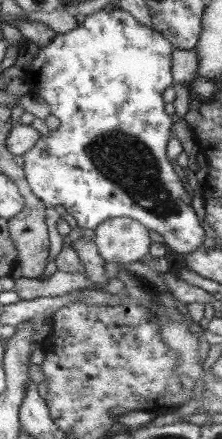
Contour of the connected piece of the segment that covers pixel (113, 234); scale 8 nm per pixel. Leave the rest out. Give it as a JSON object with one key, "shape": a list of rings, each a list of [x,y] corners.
{"shape":[[[130,218],[107,219],[96,227],[93,240],[107,266],[140,262],[149,253],[148,228]]]}

